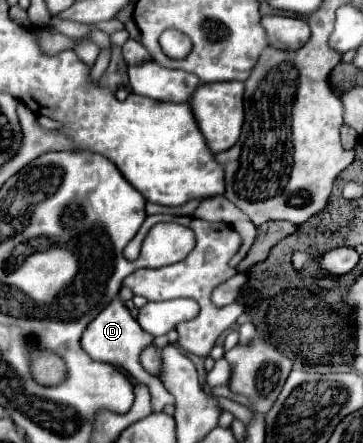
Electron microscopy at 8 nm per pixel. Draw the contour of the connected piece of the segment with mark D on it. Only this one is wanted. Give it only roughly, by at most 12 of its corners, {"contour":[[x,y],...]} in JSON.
{"contour":[[121,299],[85,329],[83,349],[95,361],[129,371],[151,391],[155,411],[175,405],[139,361],[153,341]]}

